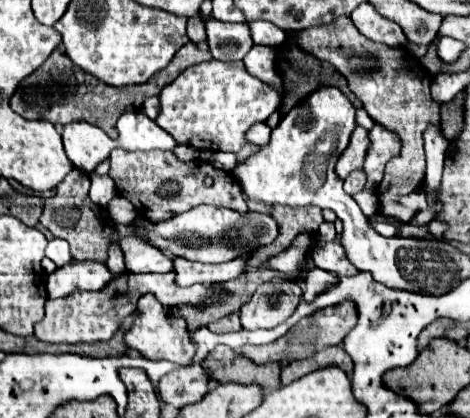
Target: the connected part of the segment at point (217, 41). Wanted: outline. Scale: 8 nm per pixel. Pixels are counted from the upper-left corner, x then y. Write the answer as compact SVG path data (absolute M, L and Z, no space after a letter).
M218 19L206 21L208 45L214 59L236 61L254 47L250 27L246 23L222 23Z

